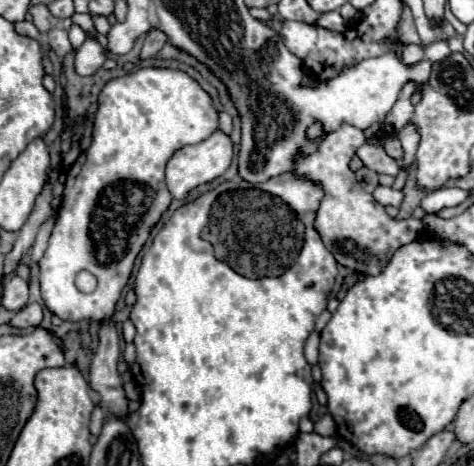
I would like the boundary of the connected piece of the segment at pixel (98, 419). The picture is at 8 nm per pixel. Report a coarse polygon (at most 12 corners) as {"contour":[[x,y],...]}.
{"contour":[[97,405],[91,415],[93,435],[99,435],[105,423],[105,411]]}

